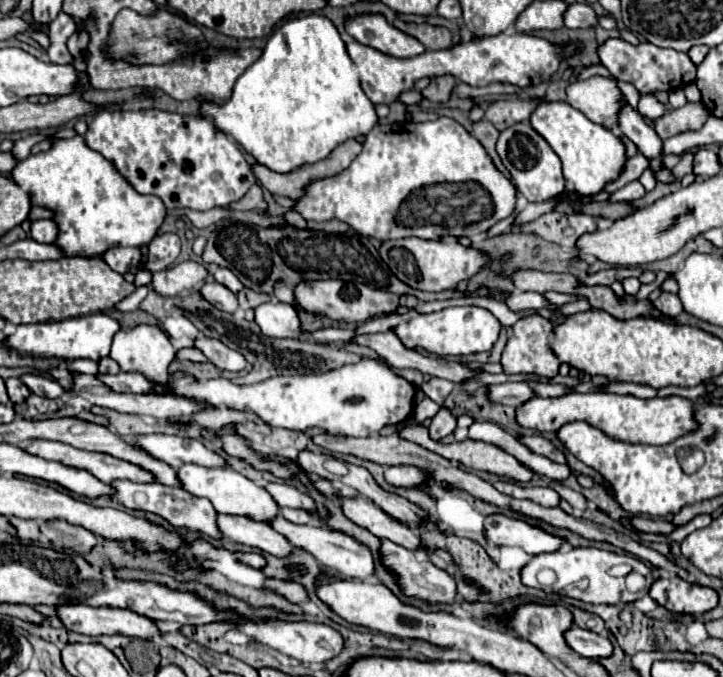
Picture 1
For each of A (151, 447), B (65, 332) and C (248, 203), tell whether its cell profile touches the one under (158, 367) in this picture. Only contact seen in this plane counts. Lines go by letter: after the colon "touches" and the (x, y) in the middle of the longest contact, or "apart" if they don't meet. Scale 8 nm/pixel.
A: apart
B: touches (111, 342)
C: apart

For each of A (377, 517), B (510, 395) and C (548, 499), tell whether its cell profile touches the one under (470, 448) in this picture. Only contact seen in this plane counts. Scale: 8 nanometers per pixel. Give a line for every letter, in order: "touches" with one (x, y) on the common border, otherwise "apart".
A: apart
B: apart
C: touches (511, 480)

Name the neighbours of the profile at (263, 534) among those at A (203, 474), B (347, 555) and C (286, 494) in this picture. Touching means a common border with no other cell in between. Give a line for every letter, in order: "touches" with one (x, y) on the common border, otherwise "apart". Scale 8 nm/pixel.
A: touches (245, 517)
B: touches (282, 535)
C: apart

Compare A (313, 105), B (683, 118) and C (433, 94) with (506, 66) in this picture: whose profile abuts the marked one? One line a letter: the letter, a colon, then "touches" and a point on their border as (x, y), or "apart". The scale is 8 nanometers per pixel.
A: touches (357, 72)
B: apart
C: touches (446, 74)

